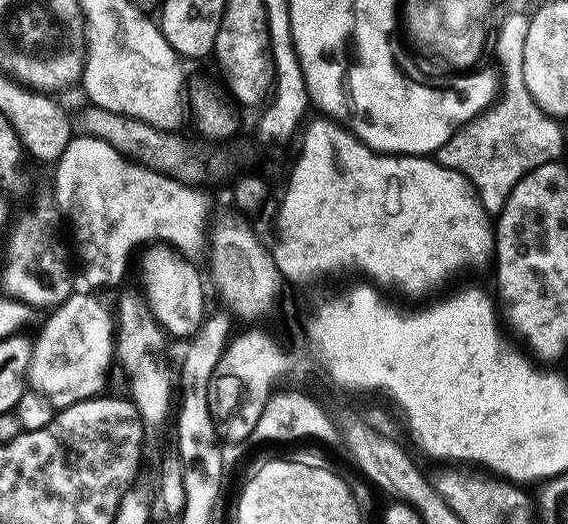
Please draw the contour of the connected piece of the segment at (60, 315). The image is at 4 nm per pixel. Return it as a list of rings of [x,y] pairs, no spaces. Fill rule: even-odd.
[[[80,292],[67,297],[48,316],[33,344],[27,382],[32,391],[46,396],[60,410],[106,389],[107,374],[115,360],[116,323],[110,307]]]

